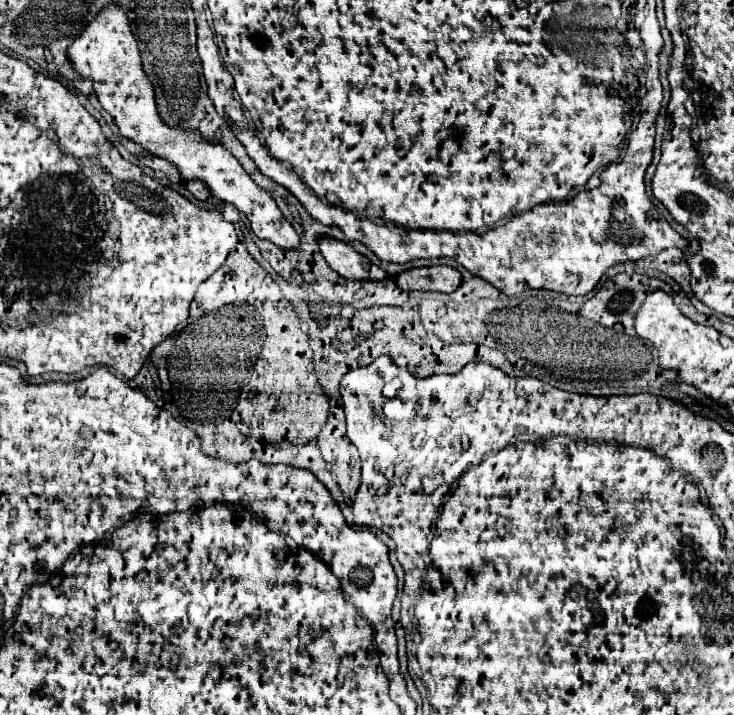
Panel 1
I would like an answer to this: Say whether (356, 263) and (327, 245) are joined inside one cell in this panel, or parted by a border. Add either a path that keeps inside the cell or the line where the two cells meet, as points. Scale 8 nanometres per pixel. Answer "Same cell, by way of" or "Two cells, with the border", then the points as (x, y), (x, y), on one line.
Same cell, by way of (339, 255)

